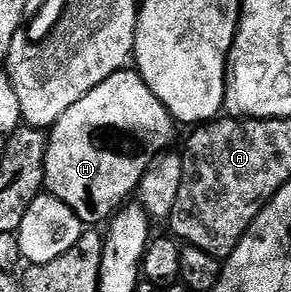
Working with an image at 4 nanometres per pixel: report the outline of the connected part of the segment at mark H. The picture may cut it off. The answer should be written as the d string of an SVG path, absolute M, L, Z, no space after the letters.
M125 68L114 72L105 82L98 84L98 88L86 92L74 108L66 108L64 115L50 127L44 165L47 193L62 200L62 204L72 209L81 222L92 228L99 227L139 191L142 176L152 169L153 162L173 149L176 129L178 126L172 113L162 104L162 100L158 100L158 96L154 96L154 92L150 92L139 70Z

